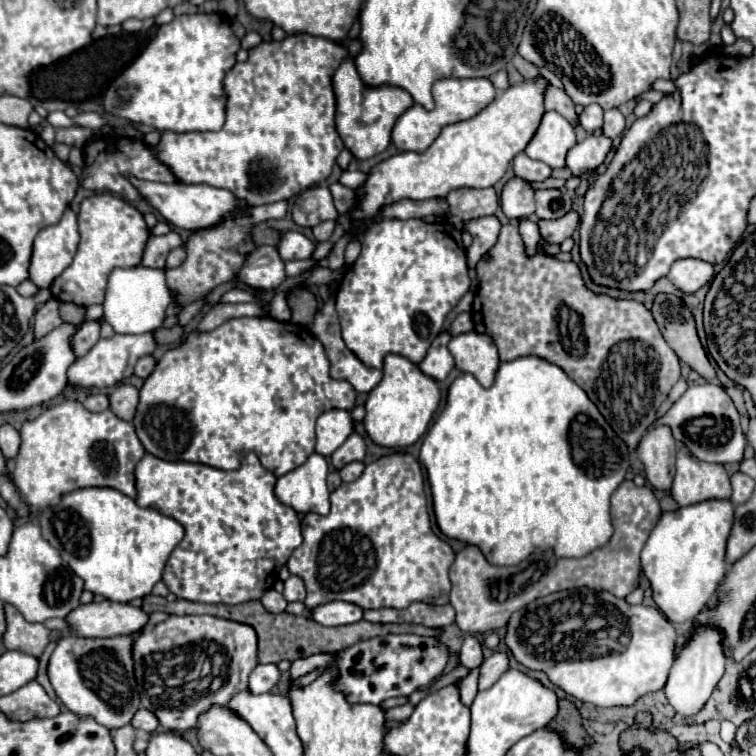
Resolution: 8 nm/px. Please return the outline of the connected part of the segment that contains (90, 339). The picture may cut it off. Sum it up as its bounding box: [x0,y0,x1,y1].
[72,324,100,356]

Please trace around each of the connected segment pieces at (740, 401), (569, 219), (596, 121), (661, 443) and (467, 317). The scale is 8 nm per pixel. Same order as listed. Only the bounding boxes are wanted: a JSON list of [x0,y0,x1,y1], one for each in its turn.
[[726,386,748,432],[538,210,580,244],[580,104,604,134],[636,426,676,490],[450,312,474,336]]

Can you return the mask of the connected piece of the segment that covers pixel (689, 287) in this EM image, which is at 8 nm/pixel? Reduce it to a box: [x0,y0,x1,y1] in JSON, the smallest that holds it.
[668,258,714,294]

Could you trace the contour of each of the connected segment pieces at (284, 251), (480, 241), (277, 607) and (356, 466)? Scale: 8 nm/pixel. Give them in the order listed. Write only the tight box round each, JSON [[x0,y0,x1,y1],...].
[[278,232,316,262],[464,216,500,268],[260,588,286,614],[340,462,364,482]]

